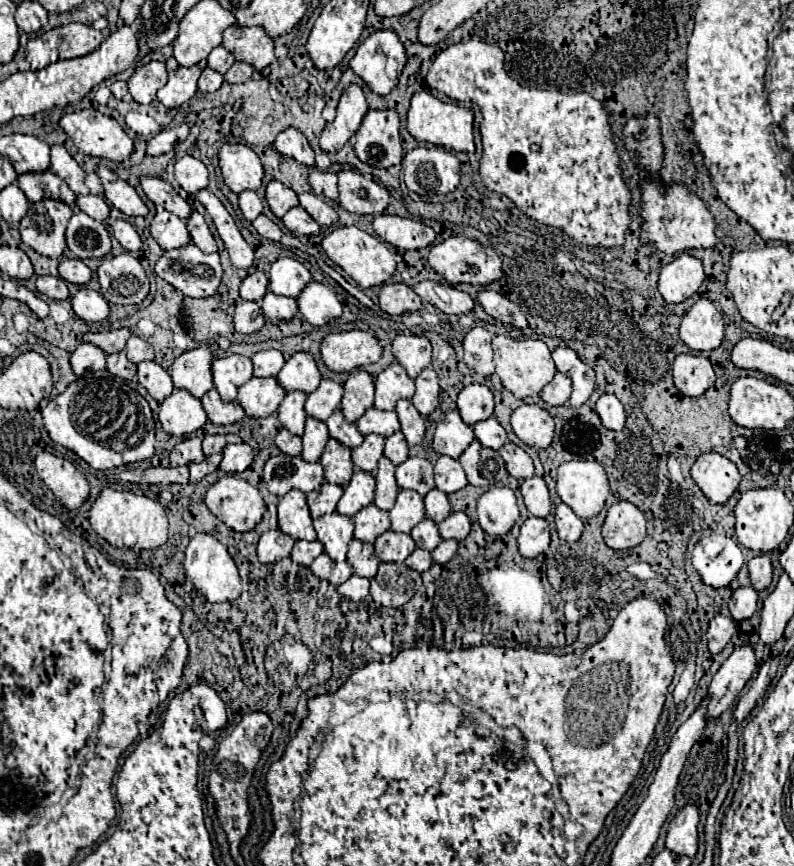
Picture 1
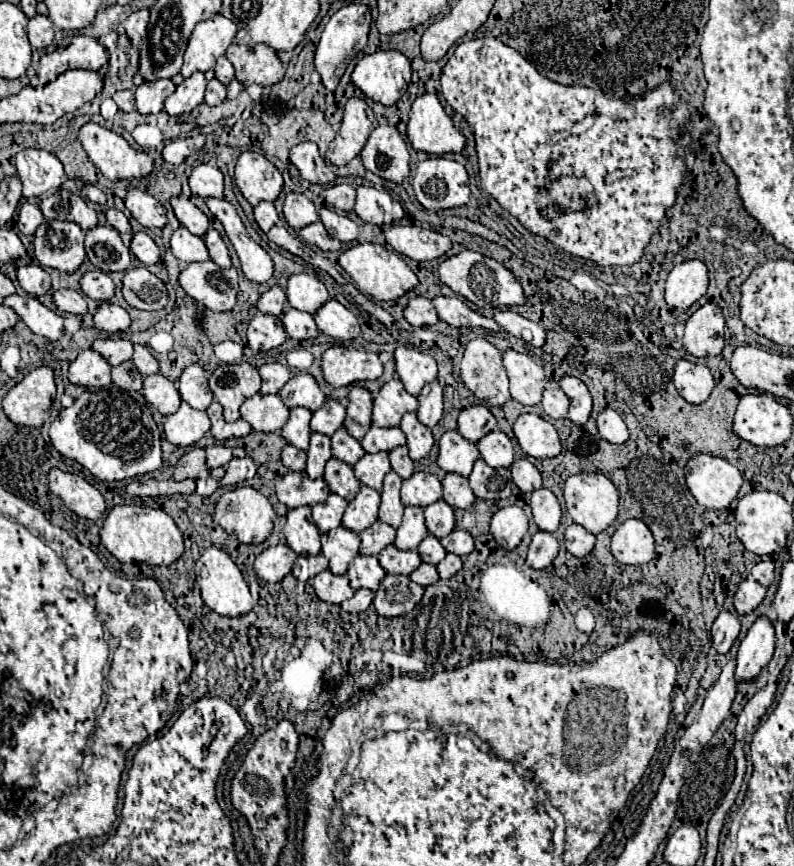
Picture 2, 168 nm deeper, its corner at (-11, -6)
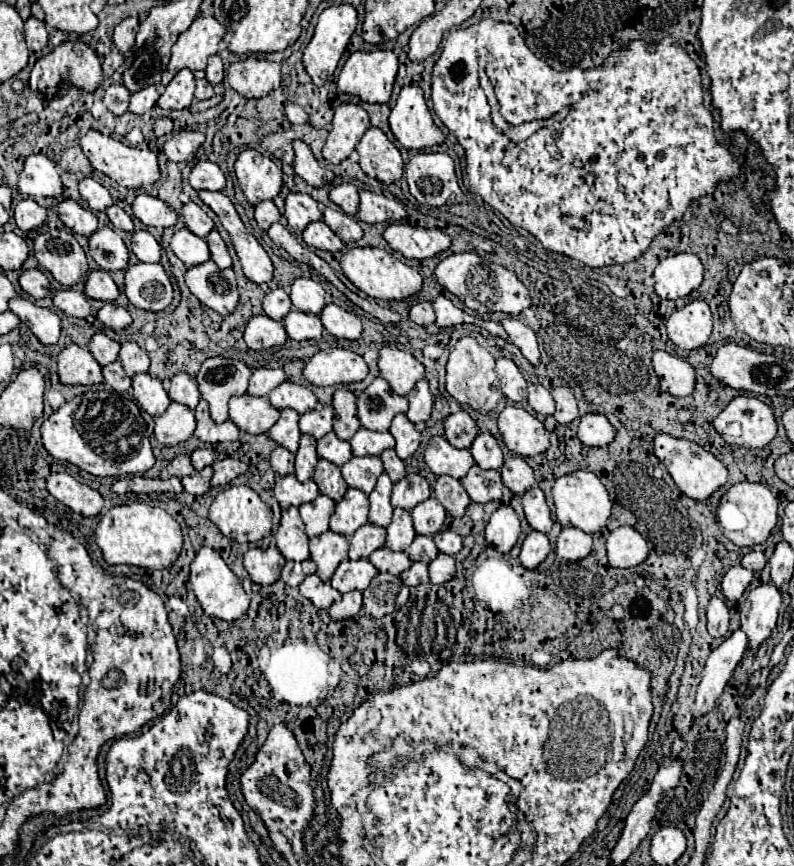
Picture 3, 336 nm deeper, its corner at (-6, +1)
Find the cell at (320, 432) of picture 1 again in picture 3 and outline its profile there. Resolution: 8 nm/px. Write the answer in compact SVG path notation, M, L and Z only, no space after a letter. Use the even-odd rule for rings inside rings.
M302 435L300 449L296 451L296 477L300 481L308 481L314 475L314 467L318 463L316 439L312 435Z

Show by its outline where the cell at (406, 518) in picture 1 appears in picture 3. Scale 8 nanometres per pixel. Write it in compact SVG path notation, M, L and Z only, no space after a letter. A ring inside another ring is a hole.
M396 507L392 523L388 525L386 531L388 531L386 547L392 549L392 551L406 551L410 547L410 543L414 541L414 537L416 537L410 511Z

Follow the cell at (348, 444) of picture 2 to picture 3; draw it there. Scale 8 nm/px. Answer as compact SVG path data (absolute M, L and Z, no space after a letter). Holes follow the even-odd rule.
M328 433L322 439L318 439L318 457L328 459L330 463L342 467L352 457L352 449L348 441L342 441L336 437L336 433Z

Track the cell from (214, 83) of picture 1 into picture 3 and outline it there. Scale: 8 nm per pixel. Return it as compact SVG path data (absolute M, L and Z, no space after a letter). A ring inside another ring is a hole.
M198 79L196 81L196 99L200 99L200 101L204 101L204 99L210 99L210 97L214 97L214 87L206 81L206 79Z

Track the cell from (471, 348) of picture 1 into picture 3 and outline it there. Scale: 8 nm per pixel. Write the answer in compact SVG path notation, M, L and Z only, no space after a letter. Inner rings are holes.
M464 335L458 339L456 347L450 353L448 365L446 365L446 391L462 405L468 409L476 409L476 411L492 411L500 399L504 397L502 389L500 389L500 379L496 375L494 369L494 357L478 345L478 341L470 335Z

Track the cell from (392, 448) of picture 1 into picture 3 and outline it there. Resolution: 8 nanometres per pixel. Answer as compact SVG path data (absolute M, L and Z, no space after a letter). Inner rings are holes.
M386 449L382 455L380 455L382 463L384 463L384 471L390 475L390 479L396 483L400 481L404 475L406 475L406 469L404 469L404 461L396 455L394 449Z

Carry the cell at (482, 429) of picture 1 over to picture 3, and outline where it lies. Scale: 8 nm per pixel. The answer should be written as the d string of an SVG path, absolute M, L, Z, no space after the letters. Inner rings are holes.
M480 433L474 439L474 443L470 447L470 453L482 469L500 469L502 463L504 463L502 447L492 433Z

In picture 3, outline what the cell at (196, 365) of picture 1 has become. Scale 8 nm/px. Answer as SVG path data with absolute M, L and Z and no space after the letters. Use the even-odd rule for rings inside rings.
M176 373L170 379L170 389L168 395L172 401L178 401L190 409L194 409L200 401L200 389L198 383L188 375L188 373Z

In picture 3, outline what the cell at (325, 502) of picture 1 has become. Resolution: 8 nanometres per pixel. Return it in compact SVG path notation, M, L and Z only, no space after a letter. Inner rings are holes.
M318 495L314 501L300 505L300 517L306 523L308 537L322 535L324 531L328 531L328 521L334 513L334 507L336 503L326 495Z

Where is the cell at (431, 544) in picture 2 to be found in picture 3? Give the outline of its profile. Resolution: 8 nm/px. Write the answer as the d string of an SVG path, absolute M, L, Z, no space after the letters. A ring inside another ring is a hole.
M418 535L418 537L412 541L410 549L408 549L408 557L410 557L412 561L420 561L420 563L426 563L426 565L428 565L430 561L434 561L436 555L438 555L438 547L434 545L432 537L424 537L424 535Z

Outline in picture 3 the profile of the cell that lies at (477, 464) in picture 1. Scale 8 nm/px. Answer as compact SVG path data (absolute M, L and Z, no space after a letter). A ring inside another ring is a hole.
M472 465L468 475L460 479L464 489L468 491L470 499L474 503L488 503L488 501L496 501L502 497L504 491L504 483L500 477L500 471L496 469L482 469L478 465Z

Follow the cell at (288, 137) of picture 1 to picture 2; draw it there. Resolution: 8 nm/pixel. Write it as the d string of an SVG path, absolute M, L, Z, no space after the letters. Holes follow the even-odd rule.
M301 142L295 144L289 152L289 160L295 164L295 168L299 170L301 178L305 178L311 184L333 184L335 182L335 174L327 168L323 156L319 154L317 144L311 142Z

